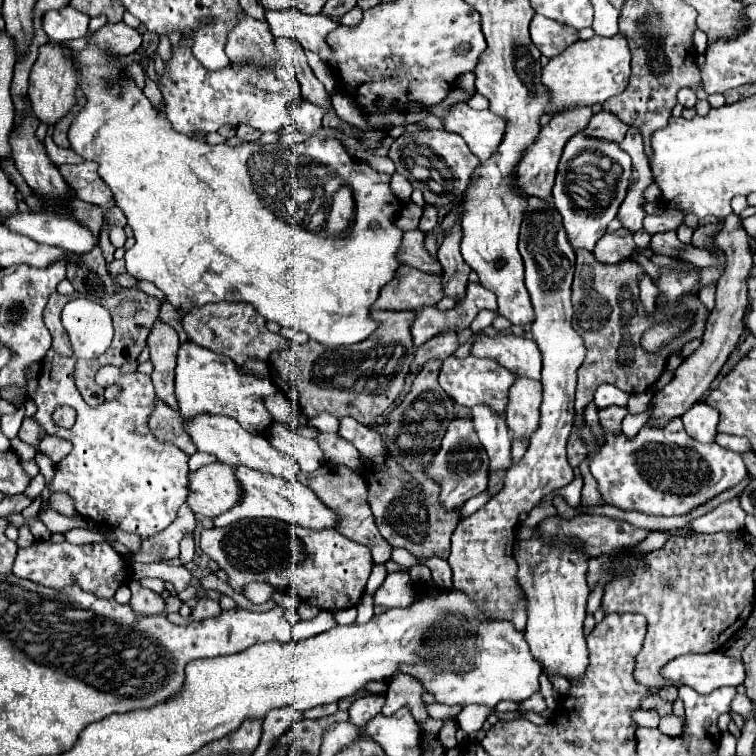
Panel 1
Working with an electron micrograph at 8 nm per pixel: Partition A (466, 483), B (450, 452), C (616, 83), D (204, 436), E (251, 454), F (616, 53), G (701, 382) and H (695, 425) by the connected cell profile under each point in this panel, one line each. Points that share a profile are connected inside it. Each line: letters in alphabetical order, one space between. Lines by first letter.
A B
C F
D E
G
H

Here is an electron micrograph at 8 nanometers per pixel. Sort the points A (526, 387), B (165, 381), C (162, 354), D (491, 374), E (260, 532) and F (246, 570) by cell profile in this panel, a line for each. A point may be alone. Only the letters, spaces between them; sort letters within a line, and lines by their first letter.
A
B C
D
E F

